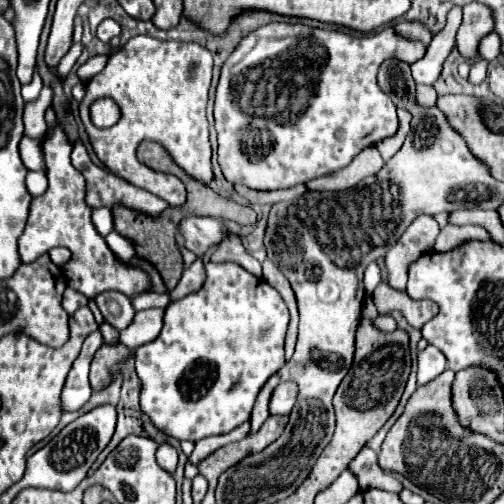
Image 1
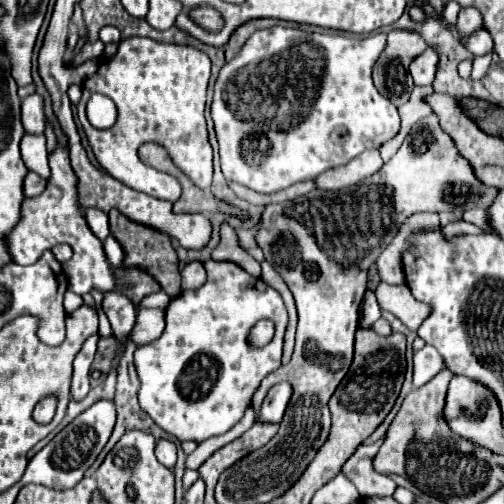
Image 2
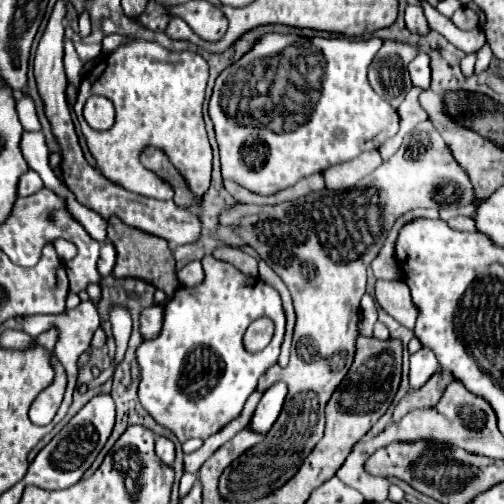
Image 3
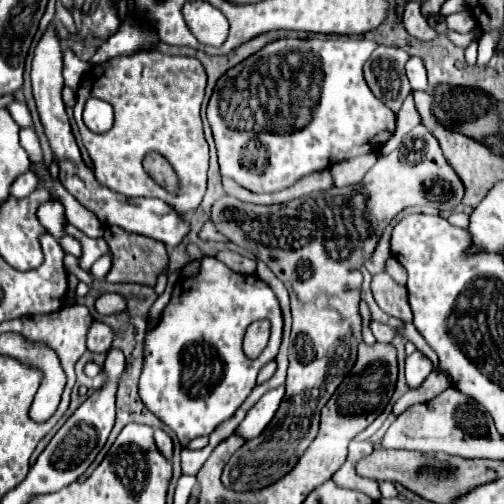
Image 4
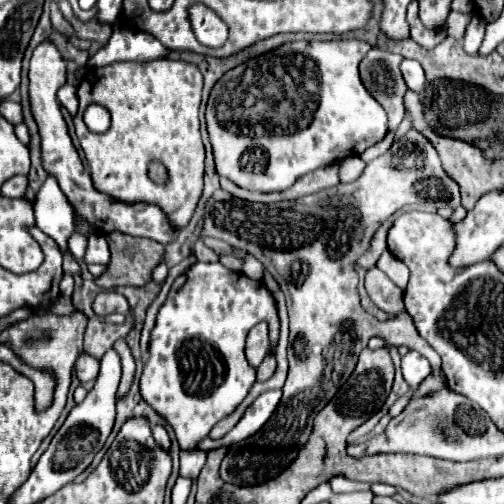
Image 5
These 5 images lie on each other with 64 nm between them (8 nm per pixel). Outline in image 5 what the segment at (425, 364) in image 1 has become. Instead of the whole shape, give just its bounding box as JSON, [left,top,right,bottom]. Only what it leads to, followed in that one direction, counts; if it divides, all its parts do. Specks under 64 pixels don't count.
[402,350,430,390]

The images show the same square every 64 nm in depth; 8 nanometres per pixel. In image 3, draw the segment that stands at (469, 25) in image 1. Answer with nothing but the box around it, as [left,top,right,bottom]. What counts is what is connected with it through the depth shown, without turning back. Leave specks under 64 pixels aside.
[452,8,478,30]

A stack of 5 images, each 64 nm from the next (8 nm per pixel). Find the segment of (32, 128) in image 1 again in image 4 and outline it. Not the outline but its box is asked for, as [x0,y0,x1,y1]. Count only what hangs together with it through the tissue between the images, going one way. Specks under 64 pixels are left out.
[8,102,34,128]

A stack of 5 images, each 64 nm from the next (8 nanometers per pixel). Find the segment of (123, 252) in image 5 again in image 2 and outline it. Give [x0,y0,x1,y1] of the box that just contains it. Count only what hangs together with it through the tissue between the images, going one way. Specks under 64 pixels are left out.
[108,210,180,298]

